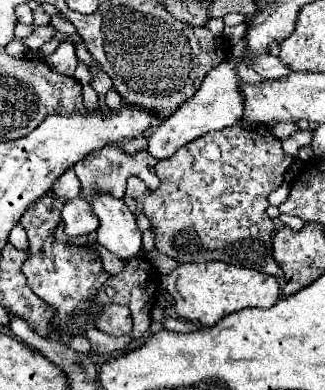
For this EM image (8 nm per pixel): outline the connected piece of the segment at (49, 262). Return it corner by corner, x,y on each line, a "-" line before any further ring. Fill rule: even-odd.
47,193
23,215
21,225
29,235
29,257
23,263
23,275
27,277
27,285
31,285
31,291
35,291
35,295
39,295
49,307
55,309
49,325
63,343
69,343
73,337
83,337
87,325
97,325
97,329
109,335
127,335
131,331
129,307
113,303
103,305
101,309
101,305
95,301
95,293
111,277
111,273
103,269
101,257
95,257
95,251
91,251
87,245
61,243
55,239
55,229
61,221
61,209
65,203
65,197
-
89,305
95,305
95,317
91,317

